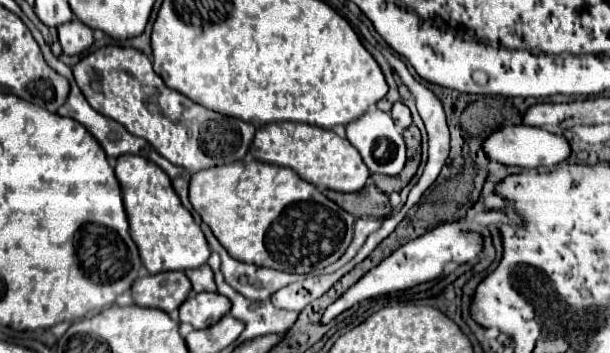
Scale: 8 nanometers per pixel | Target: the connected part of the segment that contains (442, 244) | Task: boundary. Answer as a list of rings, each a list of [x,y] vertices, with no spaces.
[[[456,221],[454,223],[442,223],[442,225],[434,227],[434,231],[428,231],[426,235],[398,247],[380,265],[370,269],[358,283],[354,283],[338,301],[334,301],[324,311],[322,323],[330,323],[334,317],[338,317],[340,313],[344,313],[346,309],[350,309],[352,305],[356,305],[364,299],[370,299],[370,297],[376,297],[376,295],[386,295],[386,293],[392,293],[392,291],[404,291],[404,289],[416,287],[420,283],[434,281],[442,275],[442,271],[448,263],[466,265],[466,263],[474,261],[480,255],[482,249],[484,249],[484,237],[480,233],[462,231]]]

